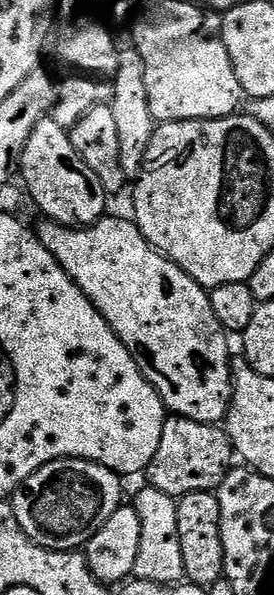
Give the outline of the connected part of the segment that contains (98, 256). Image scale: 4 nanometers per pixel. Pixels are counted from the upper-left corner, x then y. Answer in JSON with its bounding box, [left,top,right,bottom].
[36,216,234,423]

